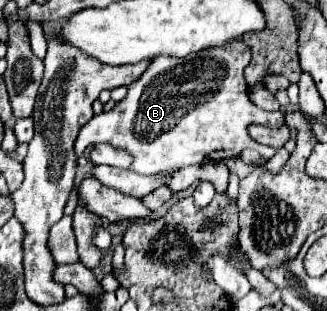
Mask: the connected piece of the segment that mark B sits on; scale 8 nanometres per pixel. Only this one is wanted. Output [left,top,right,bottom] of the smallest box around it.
[75,39,285,175]

